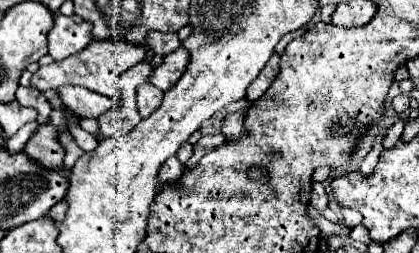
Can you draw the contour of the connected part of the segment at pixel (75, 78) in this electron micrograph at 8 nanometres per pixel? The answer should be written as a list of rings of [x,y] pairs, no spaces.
[[[105,39],[101,43],[93,41],[83,51],[79,51],[79,53],[75,53],[75,55],[63,59],[63,61],[53,61],[47,67],[39,67],[39,71],[33,73],[31,87],[39,89],[39,91],[47,91],[47,89],[59,89],[59,87],[65,87],[65,85],[81,85],[89,91],[107,95],[107,97],[117,101],[117,79],[127,69],[141,63],[143,57],[145,57],[145,51],[141,51],[141,47],[133,47],[129,43],[111,41],[111,39]]]

